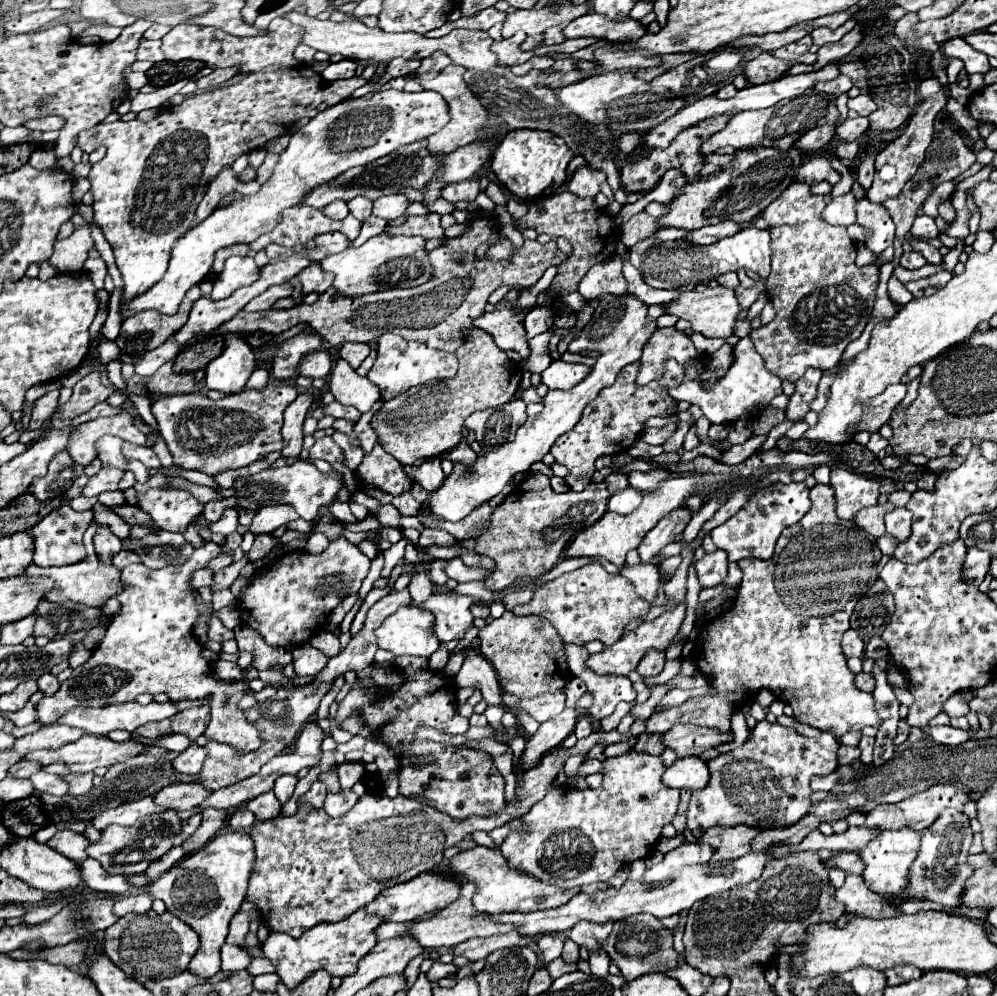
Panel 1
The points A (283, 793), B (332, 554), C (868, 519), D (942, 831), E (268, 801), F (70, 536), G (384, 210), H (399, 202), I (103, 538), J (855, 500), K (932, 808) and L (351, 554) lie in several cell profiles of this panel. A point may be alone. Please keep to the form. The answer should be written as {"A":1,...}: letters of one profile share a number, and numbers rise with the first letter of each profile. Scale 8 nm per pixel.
{"A":1,"B":2,"C":3,"D":4,"E":5,"F":6,"G":7,"H":7,"I":8,"J":9,"K":10,"L":2}

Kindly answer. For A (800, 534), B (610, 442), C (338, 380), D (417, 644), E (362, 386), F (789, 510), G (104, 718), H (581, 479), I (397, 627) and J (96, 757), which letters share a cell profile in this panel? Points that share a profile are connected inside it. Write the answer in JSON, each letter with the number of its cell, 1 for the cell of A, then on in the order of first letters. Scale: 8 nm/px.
{"A":1,"B":2,"C":3,"D":4,"E":3,"F":5,"G":6,"H":2,"I":4,"J":7}

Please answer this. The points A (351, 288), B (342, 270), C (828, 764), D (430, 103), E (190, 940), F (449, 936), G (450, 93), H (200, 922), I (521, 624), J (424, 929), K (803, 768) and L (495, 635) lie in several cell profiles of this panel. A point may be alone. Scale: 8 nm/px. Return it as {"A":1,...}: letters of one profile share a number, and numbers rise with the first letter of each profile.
{"A":1,"B":1,"C":2,"D":3,"E":4,"F":5,"G":6,"H":7,"I":8,"J":5,"K":2,"L":8}

